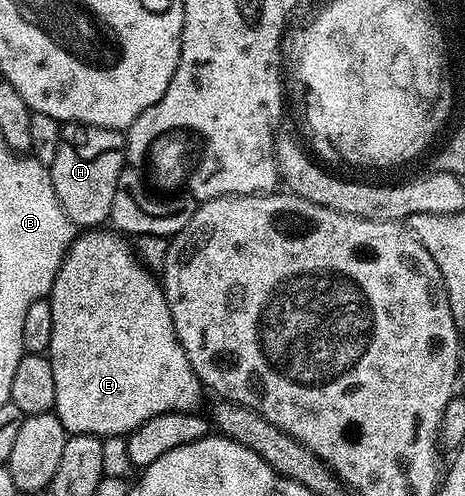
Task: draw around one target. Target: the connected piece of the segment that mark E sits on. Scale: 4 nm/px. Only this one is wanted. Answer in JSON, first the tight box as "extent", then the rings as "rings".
{"extent":[46,230,206,437],"rings":[[[104,230],[81,231],[69,246],[68,253],[64,255],[64,261],[60,264],[58,274],[54,278],[54,286],[47,297],[50,302],[50,314],[54,314],[54,331],[50,334],[50,346],[46,355],[54,370],[54,398],[56,399],[54,411],[66,431],[74,436],[127,437],[129,432],[142,426],[142,422],[146,422],[158,414],[197,411],[201,407],[200,399],[206,396],[206,389],[200,383],[198,374],[190,366],[190,362],[186,358],[186,350],[182,350],[182,346],[178,342],[178,334],[174,330],[174,318],[170,318],[170,306],[166,302],[163,283],[141,263],[133,245],[123,235],[112,230],[100,231]]]}

